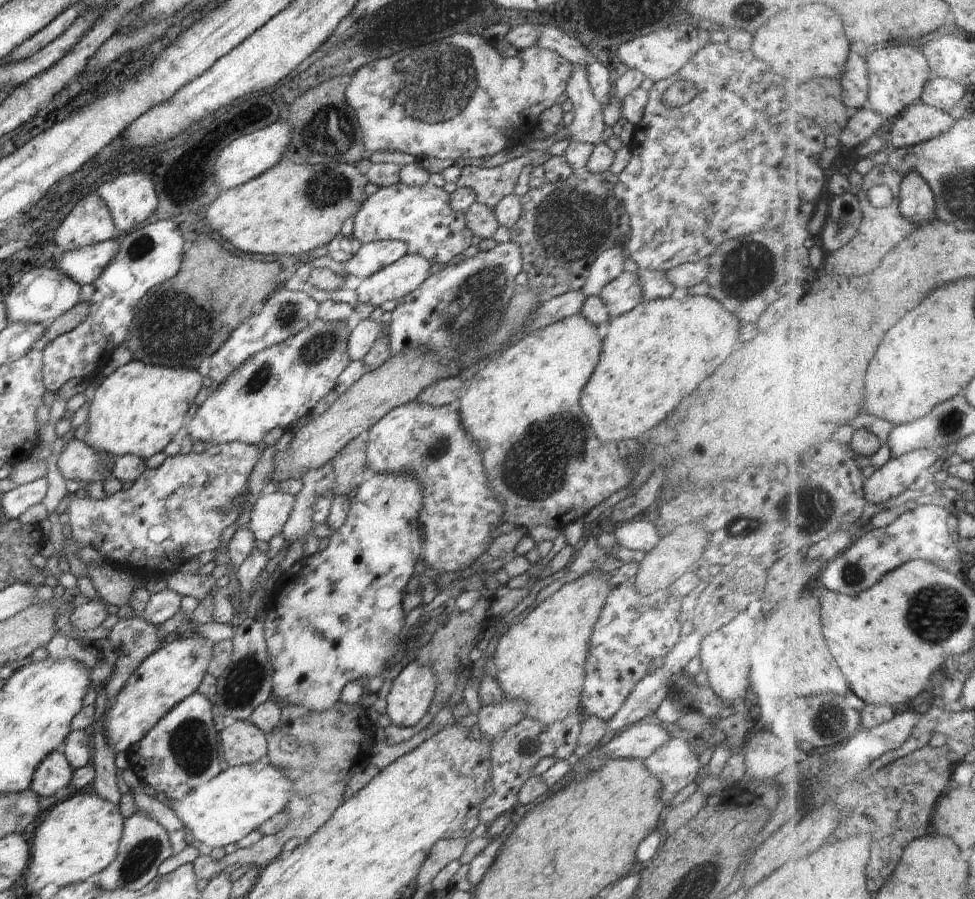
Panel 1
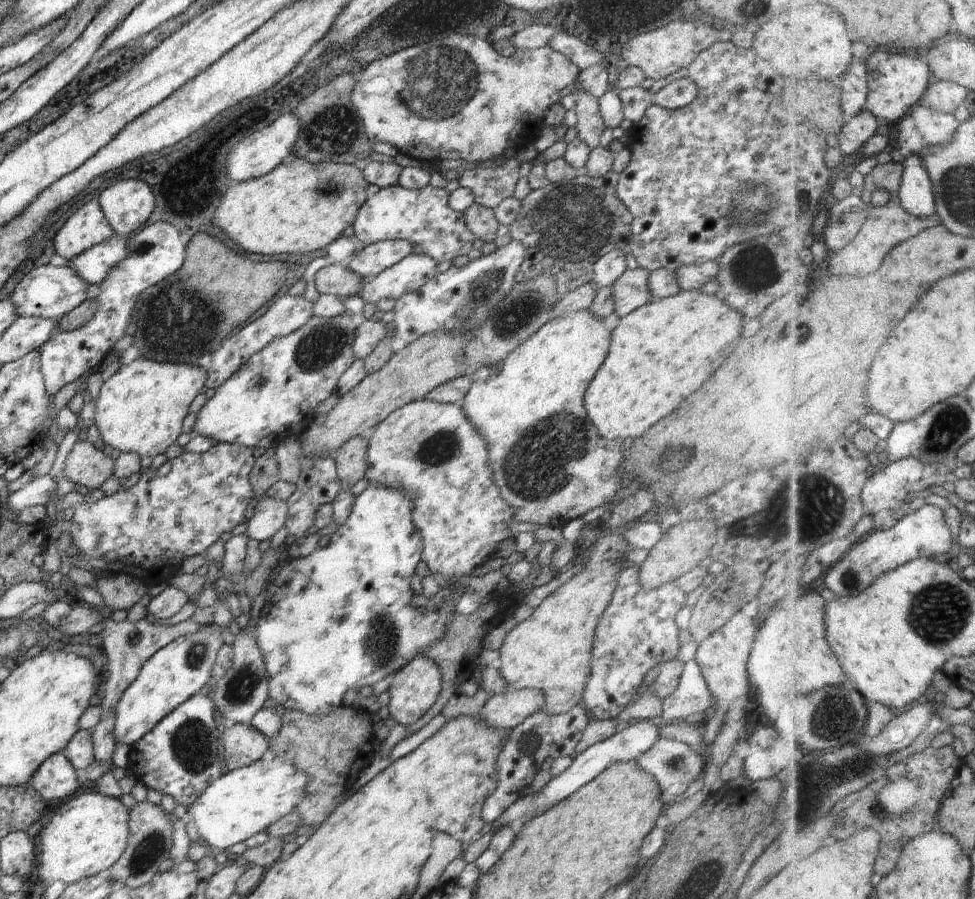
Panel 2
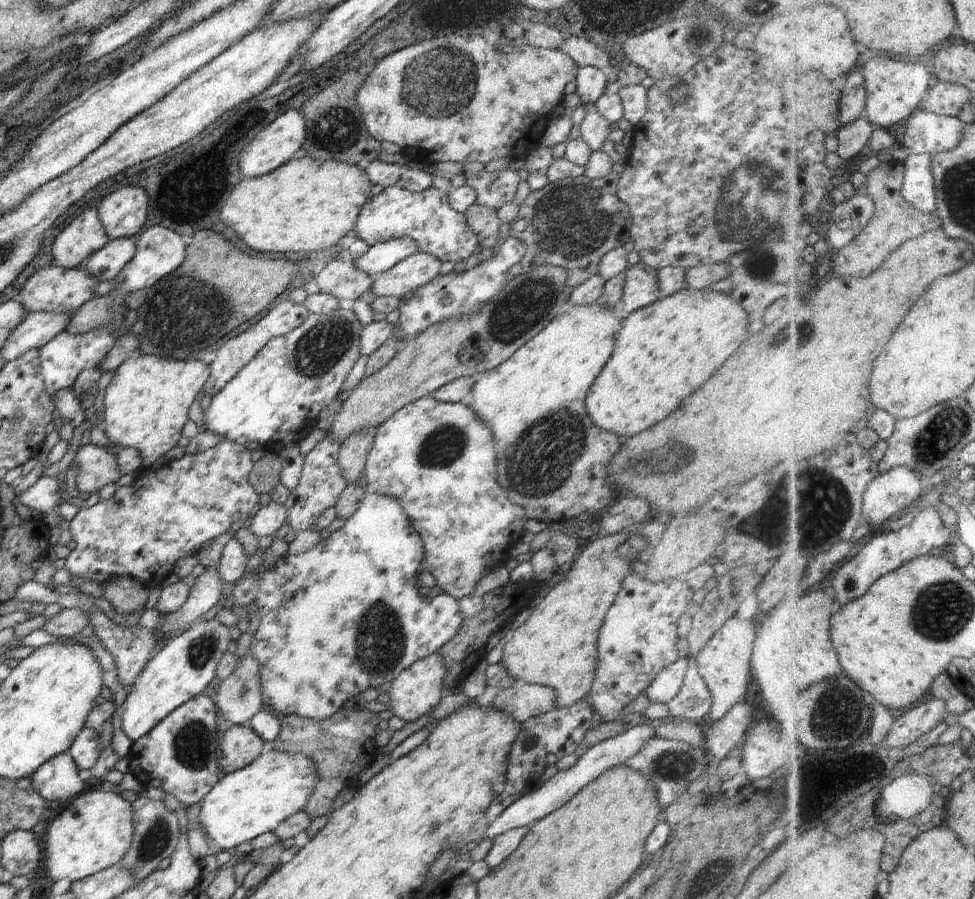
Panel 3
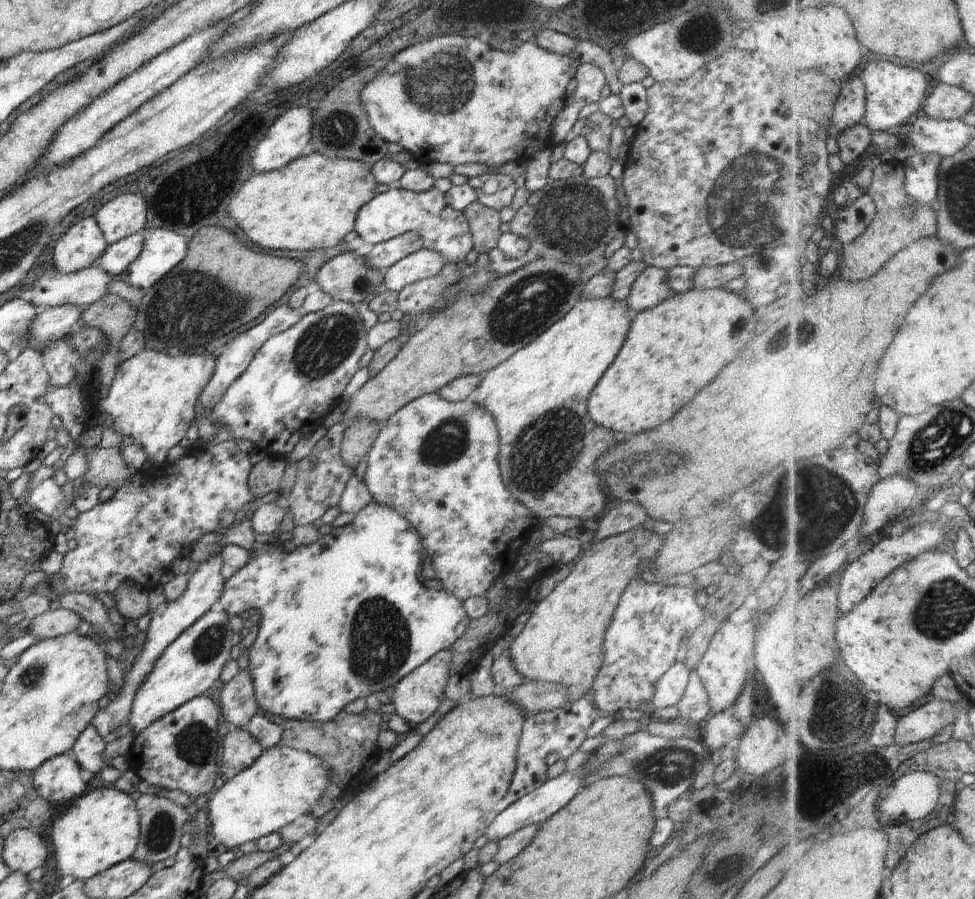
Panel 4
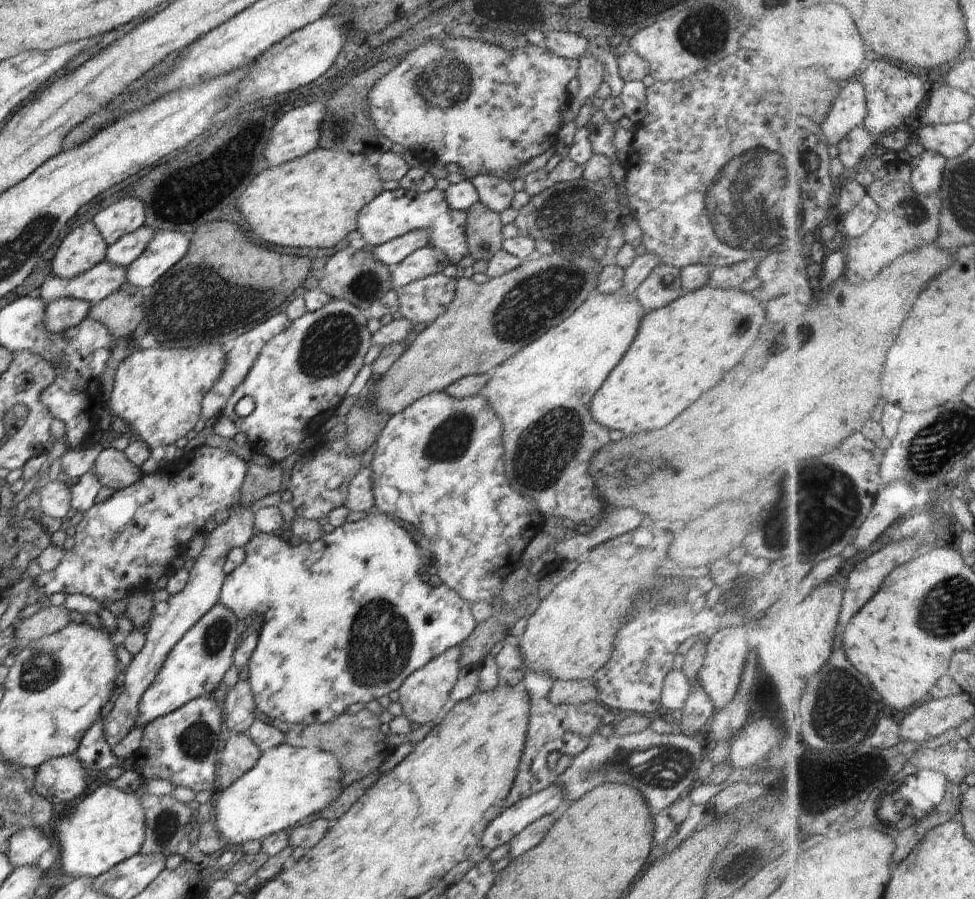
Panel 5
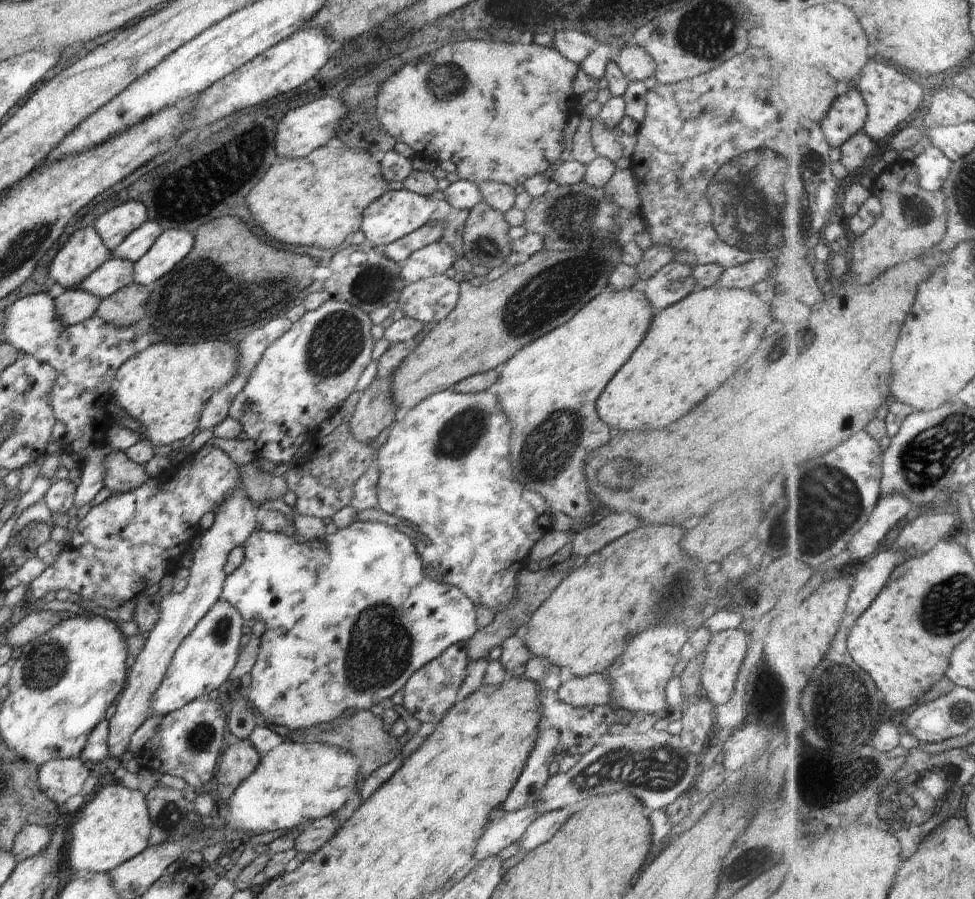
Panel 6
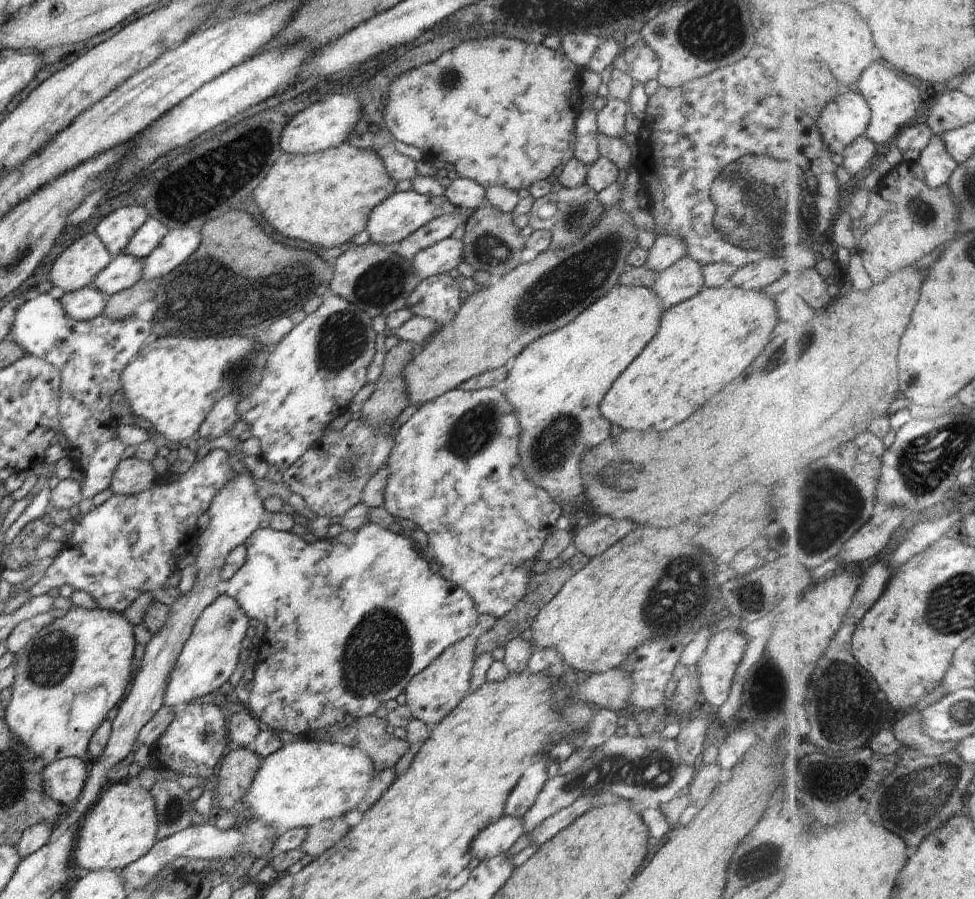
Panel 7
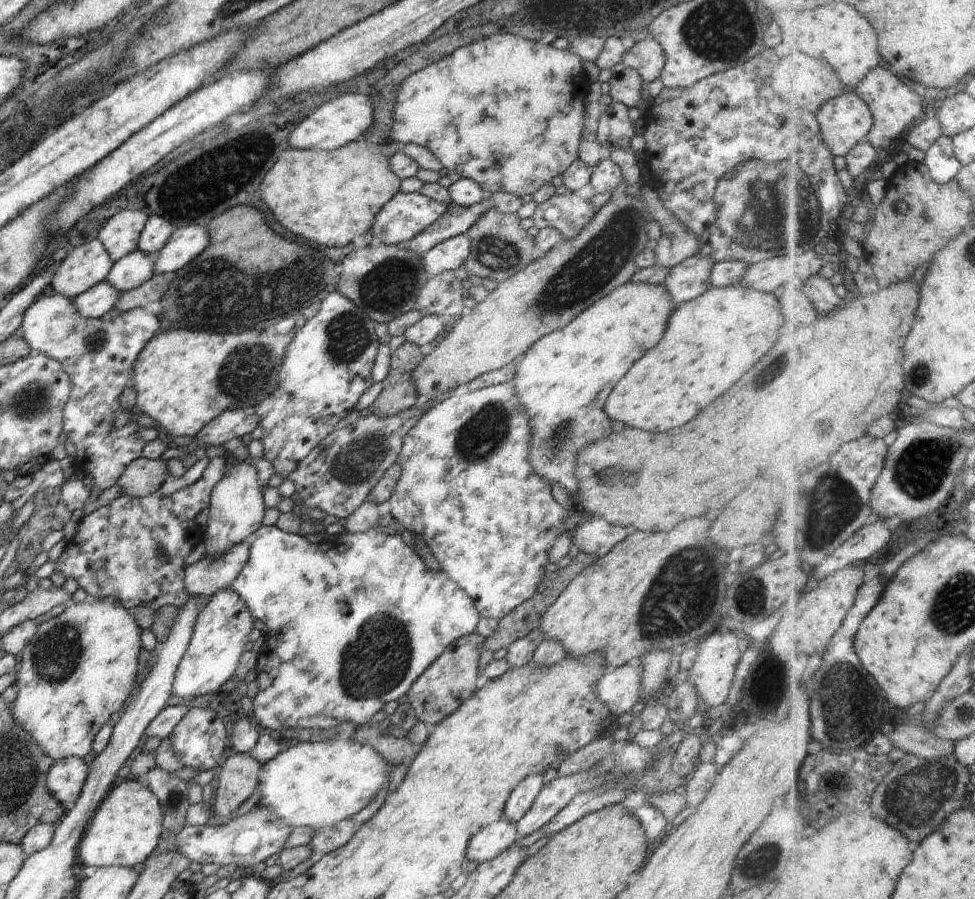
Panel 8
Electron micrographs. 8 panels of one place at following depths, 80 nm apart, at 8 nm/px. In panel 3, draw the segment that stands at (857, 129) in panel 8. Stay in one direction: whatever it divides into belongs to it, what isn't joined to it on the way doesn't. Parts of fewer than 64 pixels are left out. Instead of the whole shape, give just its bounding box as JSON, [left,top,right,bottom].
[839,72,869,124]

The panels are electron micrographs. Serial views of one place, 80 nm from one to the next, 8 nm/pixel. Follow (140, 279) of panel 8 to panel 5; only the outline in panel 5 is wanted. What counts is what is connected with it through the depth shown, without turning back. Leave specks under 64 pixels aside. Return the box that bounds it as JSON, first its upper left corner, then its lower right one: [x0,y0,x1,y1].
[28,260,127,304]

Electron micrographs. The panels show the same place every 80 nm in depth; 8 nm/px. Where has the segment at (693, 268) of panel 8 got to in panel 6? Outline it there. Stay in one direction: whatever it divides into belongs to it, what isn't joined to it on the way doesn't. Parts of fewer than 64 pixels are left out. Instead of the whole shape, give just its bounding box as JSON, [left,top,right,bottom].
[642,260,695,312]

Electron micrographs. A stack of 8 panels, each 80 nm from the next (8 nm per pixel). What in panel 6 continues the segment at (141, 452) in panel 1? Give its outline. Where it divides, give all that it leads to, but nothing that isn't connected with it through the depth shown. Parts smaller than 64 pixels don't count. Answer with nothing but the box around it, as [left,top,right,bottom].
[112,339,239,448]

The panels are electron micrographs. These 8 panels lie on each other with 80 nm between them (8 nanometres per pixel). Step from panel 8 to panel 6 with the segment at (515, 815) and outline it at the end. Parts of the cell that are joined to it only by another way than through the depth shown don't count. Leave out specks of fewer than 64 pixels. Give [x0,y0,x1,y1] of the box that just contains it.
[503,655,620,812]

